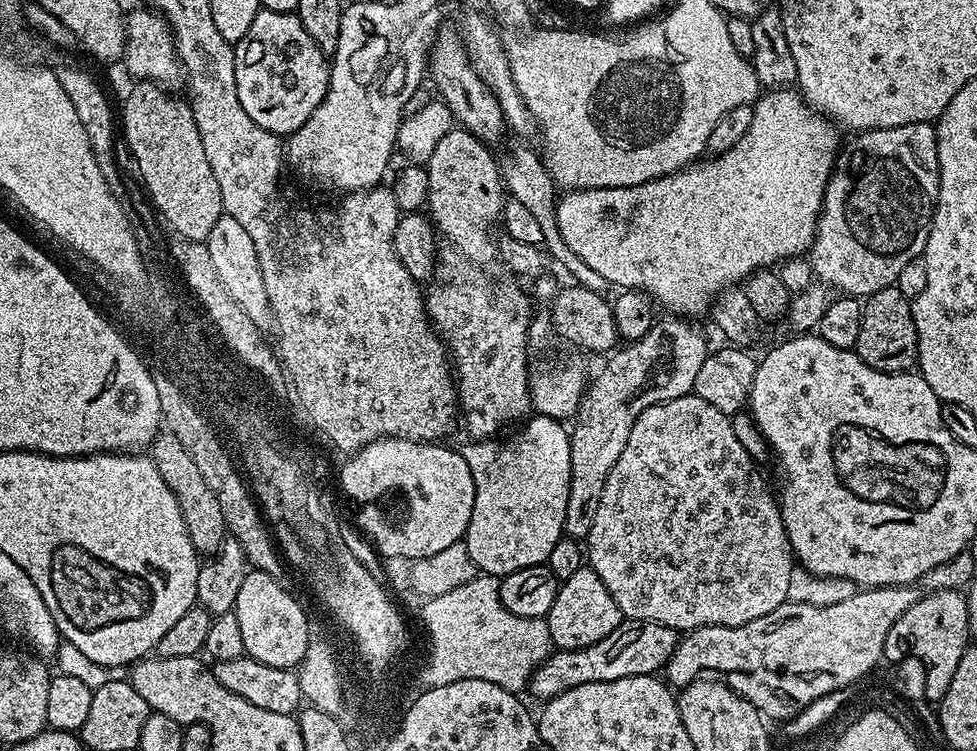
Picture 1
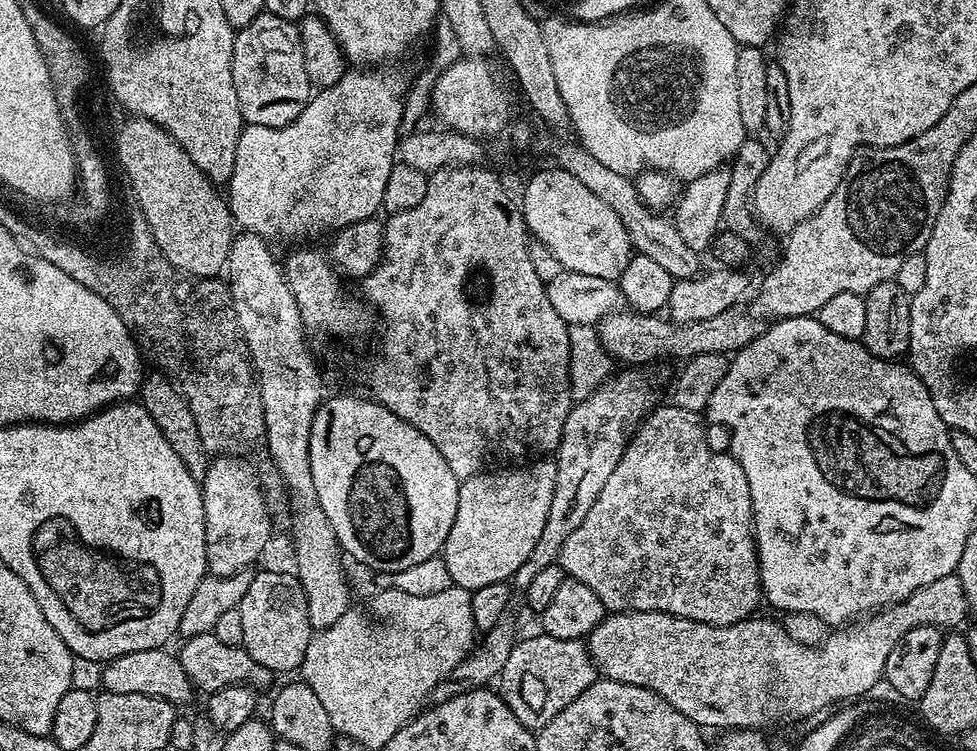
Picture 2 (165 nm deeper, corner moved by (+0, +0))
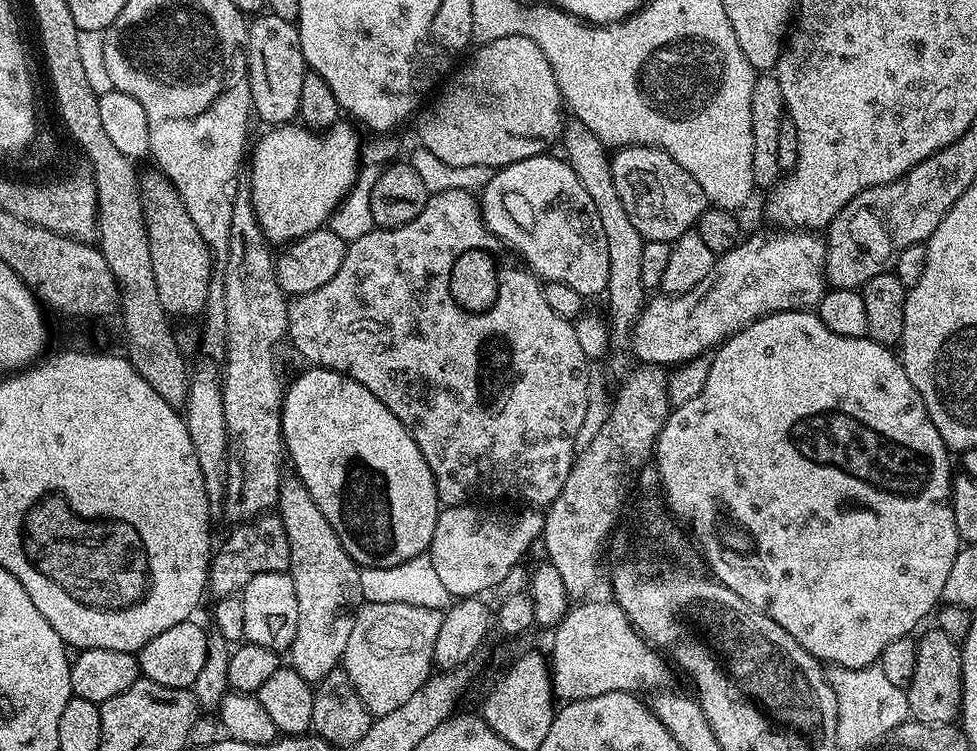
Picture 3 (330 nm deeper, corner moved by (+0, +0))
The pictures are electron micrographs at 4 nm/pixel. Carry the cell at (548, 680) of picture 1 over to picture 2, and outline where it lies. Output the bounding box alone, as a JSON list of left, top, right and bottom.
[498,634,596,730]

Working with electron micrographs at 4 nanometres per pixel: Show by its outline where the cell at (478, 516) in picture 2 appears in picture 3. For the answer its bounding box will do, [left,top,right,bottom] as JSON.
[427,502,544,598]

